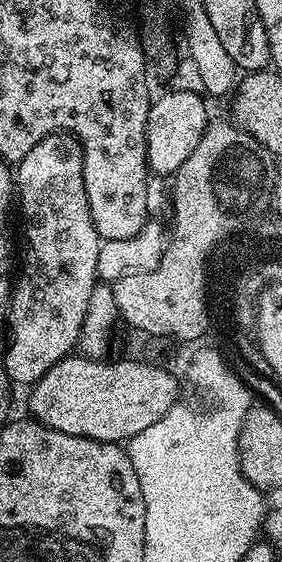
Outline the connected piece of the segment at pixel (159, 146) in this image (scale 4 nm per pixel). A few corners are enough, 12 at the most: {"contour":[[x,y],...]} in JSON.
{"contour":[[195,91],[151,102],[146,166],[173,176],[212,112]]}

